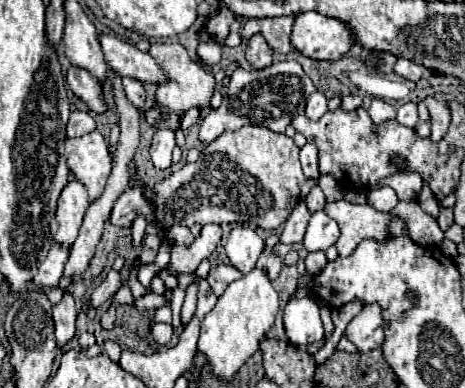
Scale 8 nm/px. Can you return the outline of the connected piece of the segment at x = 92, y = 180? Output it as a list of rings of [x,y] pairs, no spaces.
[[[94,130],[86,136],[66,138],[64,146],[64,156],[70,172],[76,176],[78,182],[86,186],[90,202],[98,200],[98,196],[102,196],[106,188],[106,180],[112,168],[106,140],[98,130]]]

